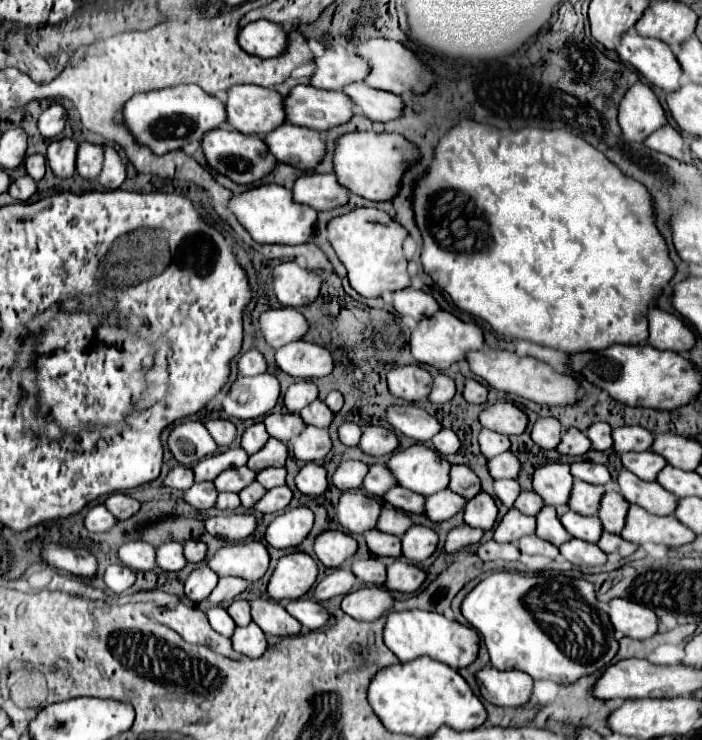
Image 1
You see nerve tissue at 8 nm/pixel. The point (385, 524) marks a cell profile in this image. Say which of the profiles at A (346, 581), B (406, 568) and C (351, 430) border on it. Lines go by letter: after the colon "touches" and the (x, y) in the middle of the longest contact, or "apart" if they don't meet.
A: apart
B: apart
C: apart

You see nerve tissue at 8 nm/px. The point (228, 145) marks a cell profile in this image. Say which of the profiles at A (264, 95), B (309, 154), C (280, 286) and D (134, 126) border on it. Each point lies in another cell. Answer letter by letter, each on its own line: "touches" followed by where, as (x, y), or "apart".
A: touches (243, 132)
B: touches (269, 150)
C: apart
D: touches (211, 130)

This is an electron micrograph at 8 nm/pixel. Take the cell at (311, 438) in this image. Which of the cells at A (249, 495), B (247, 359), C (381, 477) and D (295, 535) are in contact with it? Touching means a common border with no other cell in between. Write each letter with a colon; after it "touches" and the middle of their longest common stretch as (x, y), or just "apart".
A: apart
B: apart
C: apart
D: apart

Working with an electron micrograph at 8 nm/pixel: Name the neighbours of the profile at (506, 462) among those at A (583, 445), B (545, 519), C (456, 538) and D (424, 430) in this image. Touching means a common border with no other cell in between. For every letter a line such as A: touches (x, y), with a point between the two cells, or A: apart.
A: apart
B: apart
C: apart
D: apart

